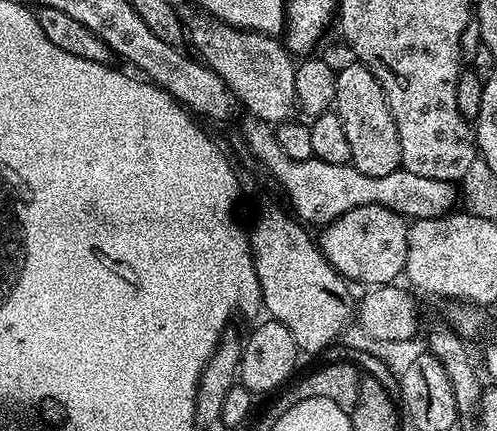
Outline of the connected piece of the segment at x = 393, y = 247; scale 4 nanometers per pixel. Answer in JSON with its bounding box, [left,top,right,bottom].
[319,205,409,285]

